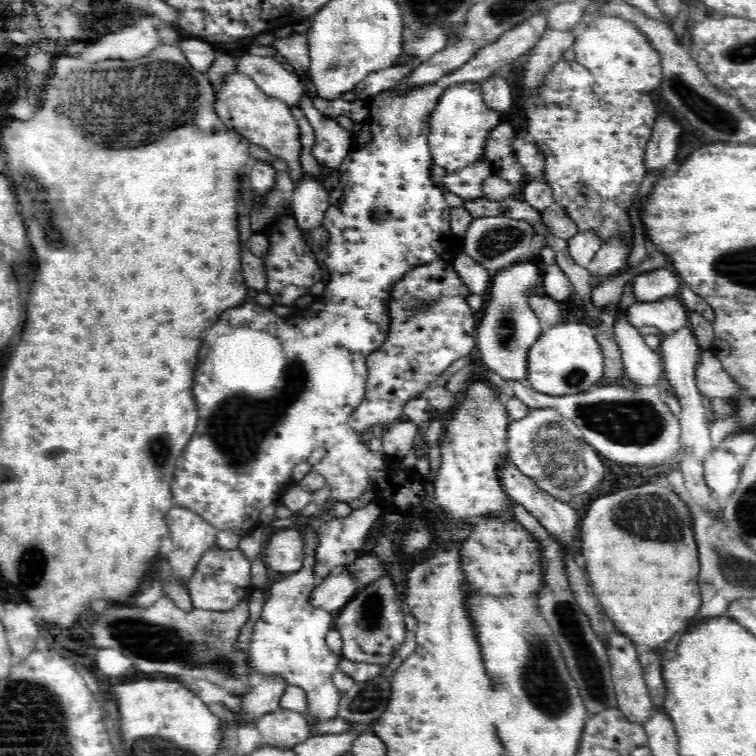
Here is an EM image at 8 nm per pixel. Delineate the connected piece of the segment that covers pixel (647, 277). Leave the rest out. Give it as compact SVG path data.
M666 266L636 276L633 296L636 303L658 301L665 296L678 296L682 286L679 277Z

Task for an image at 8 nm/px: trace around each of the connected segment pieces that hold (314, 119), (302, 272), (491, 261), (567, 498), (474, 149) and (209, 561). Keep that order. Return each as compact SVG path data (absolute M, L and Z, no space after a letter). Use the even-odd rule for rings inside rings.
M303 91L299 108L307 116L314 130L312 153L321 168L321 176L338 170L353 143L352 134L348 129L342 128L335 118L324 118L312 105L312 97L308 95L308 91Z
M290 201L286 210L280 212L280 216L264 227L261 234L267 237L267 254L262 258L266 268L267 285L265 292L274 299L275 304L295 304L300 296L310 294L309 290L322 280L322 270L312 256L312 250L308 248L308 240L304 240L303 232L298 228L297 220L292 216L292 204Z
M504 216L472 218L464 237L463 251L491 273L514 265L517 260L533 255L535 230L526 220Z
M552 407L528 408L527 415L522 417L522 420L511 421L507 426L506 448L509 459L520 472L563 503L571 503L583 508L593 498L589 496L590 492L598 487L604 478L604 458L584 440L581 428L578 428L573 420L566 419Z
M481 82L449 87L429 116L430 152L433 153L434 164L438 164L448 173L456 172L476 160L483 152L484 137L495 125L501 123L501 113L489 108L480 88Z
M214 544L202 553L194 574L187 582L194 609L228 612L255 591L250 582L250 559L240 549L222 549Z

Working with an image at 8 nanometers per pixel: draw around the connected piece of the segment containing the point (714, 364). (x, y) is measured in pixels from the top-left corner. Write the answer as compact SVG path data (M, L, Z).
M711 349L701 351L696 365L695 382L704 398L730 398L743 390L736 385Z

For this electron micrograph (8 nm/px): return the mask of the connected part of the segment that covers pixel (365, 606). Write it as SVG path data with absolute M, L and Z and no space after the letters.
M392 569L386 572L384 578L362 586L354 598L335 613L334 631L338 631L342 638L342 658L356 662L370 664L386 664L392 660L400 644L406 636L405 618L402 611L402 601L398 597Z

